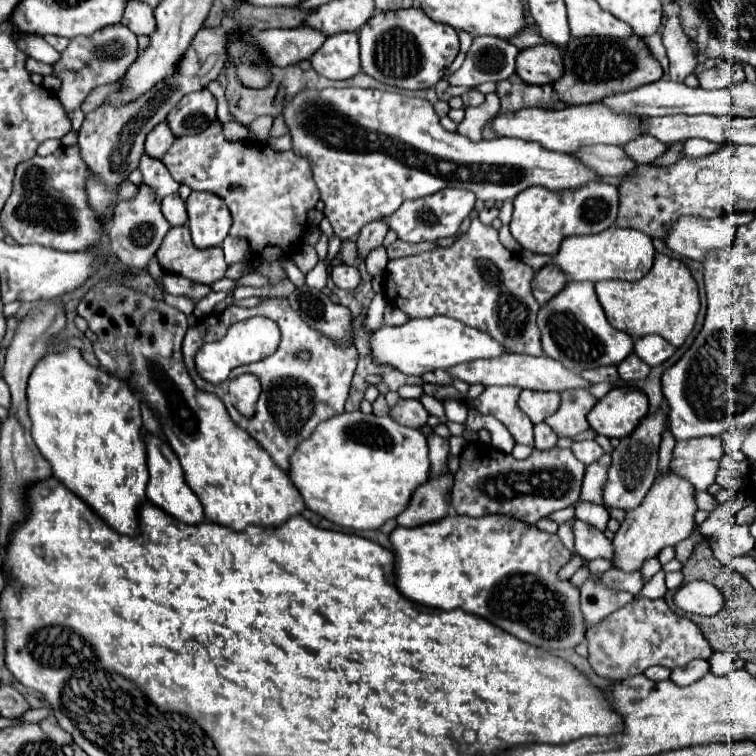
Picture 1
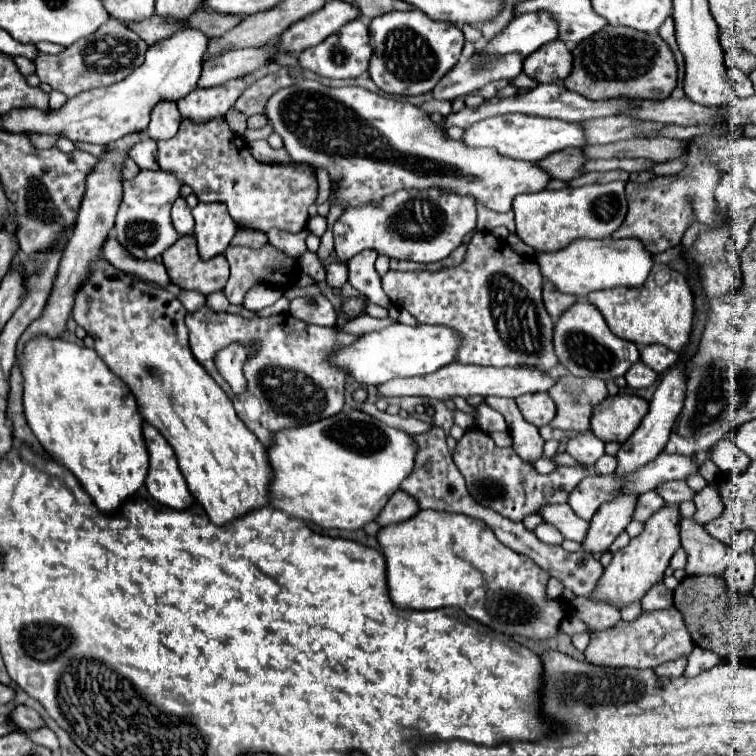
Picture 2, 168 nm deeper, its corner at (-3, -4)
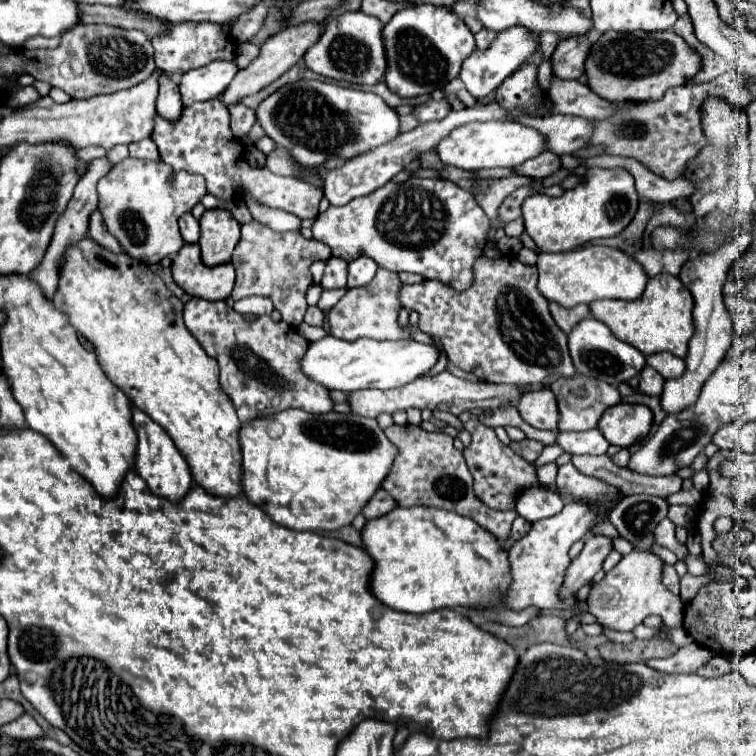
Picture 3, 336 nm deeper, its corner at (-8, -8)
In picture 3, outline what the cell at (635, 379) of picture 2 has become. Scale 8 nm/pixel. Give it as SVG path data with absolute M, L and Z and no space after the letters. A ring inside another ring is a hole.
M644 366L644 370L640 372L640 392L658 396L662 392L662 384L664 384L664 378L654 368Z

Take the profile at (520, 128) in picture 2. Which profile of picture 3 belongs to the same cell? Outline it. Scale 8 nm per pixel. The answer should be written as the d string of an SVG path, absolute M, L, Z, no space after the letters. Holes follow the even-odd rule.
M520 122L466 124L452 130L452 134L436 146L436 152L444 164L456 166L462 170L480 170L480 168L496 168L496 166L514 168L524 164L524 160L530 160L532 156L538 156L540 152L546 152L546 150L548 150L548 144L544 136Z

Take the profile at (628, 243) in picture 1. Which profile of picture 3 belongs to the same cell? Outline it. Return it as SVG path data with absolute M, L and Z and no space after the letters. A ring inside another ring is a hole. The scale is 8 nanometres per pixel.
M584 246L568 254L538 254L538 290L546 300L556 300L564 308L576 304L590 304L600 298L620 298L636 300L648 282L648 276L640 262L636 262L626 252L608 246Z

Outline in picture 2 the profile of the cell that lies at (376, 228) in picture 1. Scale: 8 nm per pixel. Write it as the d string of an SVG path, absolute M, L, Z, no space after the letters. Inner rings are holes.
M371 250L359 252L351 260L347 260L347 268L349 268L349 280L347 282L355 290L365 294L371 302L389 308L391 302L381 288L381 276L375 272L375 260L377 260L377 252L371 252Z

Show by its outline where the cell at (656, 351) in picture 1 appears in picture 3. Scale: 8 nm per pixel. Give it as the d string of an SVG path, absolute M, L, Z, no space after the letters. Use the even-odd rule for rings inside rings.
M660 352L660 354L652 354L652 356L646 356L646 364L656 368L664 378L678 378L682 376L686 364L682 358L678 356L672 356L668 352Z

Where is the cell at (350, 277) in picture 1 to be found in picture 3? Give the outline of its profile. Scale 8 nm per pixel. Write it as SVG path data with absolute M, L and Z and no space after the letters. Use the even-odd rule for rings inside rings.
M330 258L326 262L326 270L322 276L322 288L344 288L346 286L346 276L348 276L348 262L340 258Z

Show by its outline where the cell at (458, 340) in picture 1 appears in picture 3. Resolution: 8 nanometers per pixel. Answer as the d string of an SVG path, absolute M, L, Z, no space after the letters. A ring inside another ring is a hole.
M326 336L318 342L312 342L304 360L302 370L316 382L324 384L328 390L366 390L366 388L398 388L424 374L428 374L440 358L440 352L432 344L420 344L414 340L372 340L358 338L354 342ZM394 384L394 386L388 386Z

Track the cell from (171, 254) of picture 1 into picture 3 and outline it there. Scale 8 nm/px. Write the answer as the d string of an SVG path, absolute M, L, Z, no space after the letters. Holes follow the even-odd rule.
M184 244L172 258L174 282L190 296L204 300L226 300L234 286L232 264L206 266L200 260L198 244Z

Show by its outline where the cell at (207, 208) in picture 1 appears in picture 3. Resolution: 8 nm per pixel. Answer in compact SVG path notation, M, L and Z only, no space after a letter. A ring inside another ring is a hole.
M228 208L206 210L200 218L200 248L202 262L206 266L218 266L230 262L232 250L240 240L240 224L234 220Z

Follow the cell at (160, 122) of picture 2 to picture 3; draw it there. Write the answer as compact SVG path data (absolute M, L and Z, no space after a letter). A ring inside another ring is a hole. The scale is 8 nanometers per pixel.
M170 76L160 78L160 94L158 94L156 110L160 116L164 116L164 120L172 120L172 124L176 120L180 120L184 104L180 100L180 90L178 90L176 78L170 78Z

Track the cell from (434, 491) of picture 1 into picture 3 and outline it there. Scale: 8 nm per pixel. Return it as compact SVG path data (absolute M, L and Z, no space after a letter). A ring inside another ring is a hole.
M380 488L372 500L368 502L368 506L364 508L364 516L366 520L374 520L374 518L380 518L380 516L386 516L388 512L392 512L394 508L398 508L396 500L392 500L392 496L388 496L388 492L384 492L384 488Z

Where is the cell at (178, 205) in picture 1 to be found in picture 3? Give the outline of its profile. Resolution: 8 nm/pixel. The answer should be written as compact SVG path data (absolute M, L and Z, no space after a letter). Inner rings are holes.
M188 212L184 216L180 216L180 234L186 242L198 242L200 238L200 226L198 226L198 220Z

